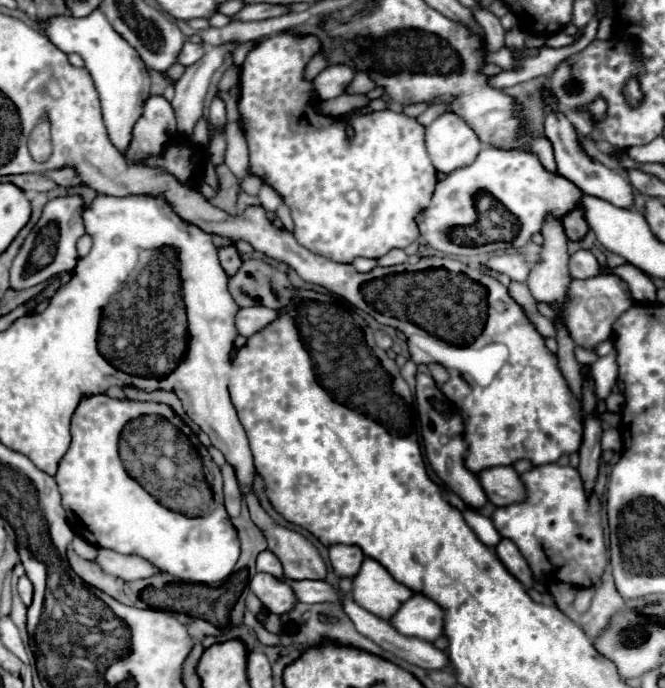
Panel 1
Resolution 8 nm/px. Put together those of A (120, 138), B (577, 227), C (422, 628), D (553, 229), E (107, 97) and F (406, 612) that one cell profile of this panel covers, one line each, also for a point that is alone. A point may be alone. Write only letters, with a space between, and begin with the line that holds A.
A E
B
C F
D

